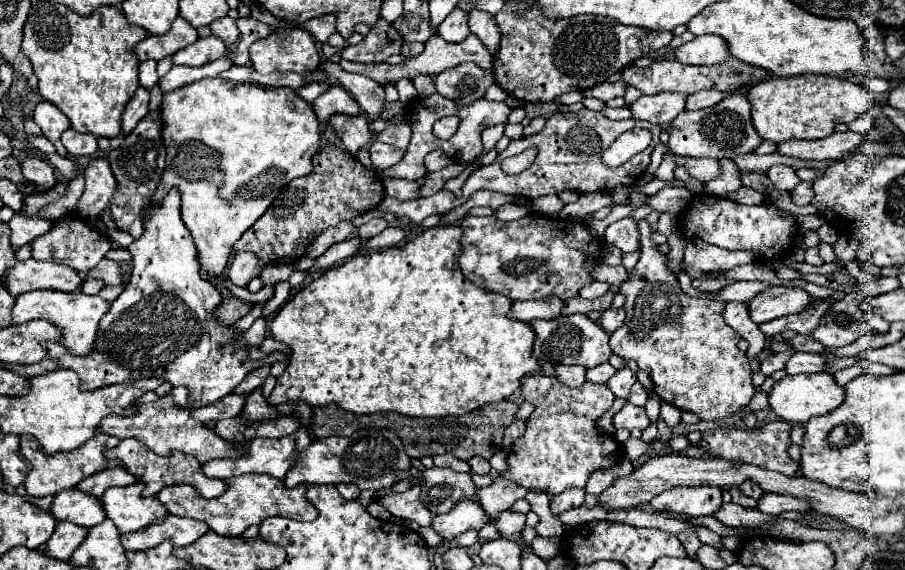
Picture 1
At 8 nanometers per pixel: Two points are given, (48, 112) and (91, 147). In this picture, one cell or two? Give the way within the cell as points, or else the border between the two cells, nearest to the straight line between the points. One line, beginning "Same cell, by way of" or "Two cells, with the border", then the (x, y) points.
Two cells, with the border (69, 154), (68, 150), (66, 149), (66, 147), (64, 147), (64, 144), (62, 143), (61, 137), (62, 133), (64, 133), (66, 129), (71, 128)

